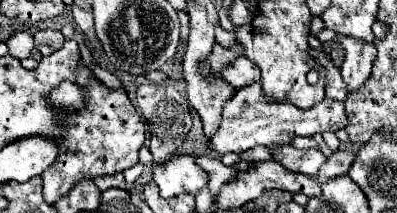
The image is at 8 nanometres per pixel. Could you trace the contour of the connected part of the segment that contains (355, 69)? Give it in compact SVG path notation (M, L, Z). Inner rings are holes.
M320 31L318 39L336 39L344 45L346 59L340 67L344 83L348 85L348 91L356 91L372 73L372 61L376 57L376 47L368 41L362 39L352 39L352 37L338 37L332 31Z

